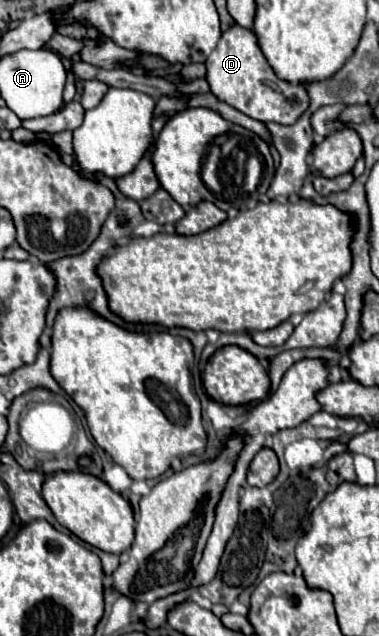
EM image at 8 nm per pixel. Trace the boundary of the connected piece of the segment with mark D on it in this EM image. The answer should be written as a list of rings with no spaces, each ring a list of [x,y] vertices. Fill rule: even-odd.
[[[233,25],[231,29],[227,29],[209,59],[205,61],[205,67],[211,93],[219,101],[235,107],[251,119],[263,123],[275,121],[281,125],[293,125],[309,109],[311,99],[307,93],[307,85],[279,79],[267,63],[259,47],[257,35],[251,29],[245,29],[241,25]]]

